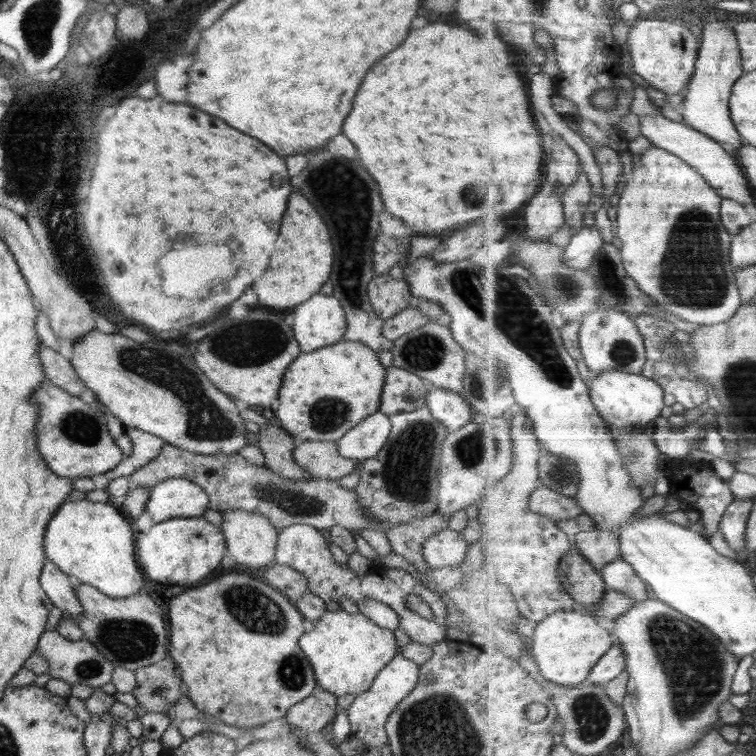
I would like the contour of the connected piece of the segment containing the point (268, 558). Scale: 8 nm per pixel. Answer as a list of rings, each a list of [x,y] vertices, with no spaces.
[[[226,510],[222,513],[224,522],[220,524],[219,531],[226,541],[228,556],[236,564],[246,564],[252,568],[260,568],[259,572],[275,563],[278,529],[270,525],[264,516],[242,510]]]

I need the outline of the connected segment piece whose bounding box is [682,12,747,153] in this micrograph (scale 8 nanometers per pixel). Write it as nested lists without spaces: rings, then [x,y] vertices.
[[[717,12],[718,20],[703,27],[704,37],[698,58],[697,71],[689,84],[689,93],[684,99],[684,120],[700,132],[721,142],[735,153],[742,149],[745,141],[733,119],[731,97],[736,83],[747,75],[743,66],[742,48],[738,32],[729,26],[727,13]]]

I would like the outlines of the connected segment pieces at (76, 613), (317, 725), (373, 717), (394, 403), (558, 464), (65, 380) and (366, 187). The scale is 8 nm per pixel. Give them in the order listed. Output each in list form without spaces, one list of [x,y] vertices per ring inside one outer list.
[[[47,559],[39,579],[52,604],[60,608],[65,616],[70,616],[74,624],[78,624],[77,618],[83,613],[83,608],[74,590],[77,581]]]
[[[317,686],[308,698],[288,709],[285,714],[288,726],[298,729],[299,734],[304,736],[307,732],[322,730],[335,720],[340,710],[336,703],[337,698],[338,696]]]
[[[397,654],[382,670],[378,671],[372,686],[364,692],[355,695],[355,699],[347,708],[348,720],[351,726],[351,736],[358,738],[364,744],[363,750],[369,746],[388,745],[388,736],[385,731],[385,724],[389,714],[396,708],[396,705],[406,698],[416,688],[420,669],[418,664]]]
[[[391,365],[386,367],[379,411],[390,416],[426,406],[428,383],[409,370]]]
[[[544,452],[540,459],[542,484],[568,497],[580,492],[581,478],[575,463],[569,458],[560,458],[551,452]]]
[[[41,340],[38,356],[48,382],[77,397],[87,389],[82,379],[76,374],[72,363],[58,351],[46,347]]]
[[[326,154],[314,156],[300,176],[292,178],[292,184],[298,186],[300,194],[310,200],[310,204],[322,214],[334,247],[334,262],[329,281],[333,284],[332,295],[344,309],[347,322],[343,338],[350,342],[361,342],[374,352],[391,350],[393,341],[382,336],[384,320],[373,311],[367,295],[367,284],[376,274],[373,271],[373,244],[380,232],[378,216],[382,212],[382,198],[378,194],[376,182],[370,178],[366,168],[360,162],[332,158]]]

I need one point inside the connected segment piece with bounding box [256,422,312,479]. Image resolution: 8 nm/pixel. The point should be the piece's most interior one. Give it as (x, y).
(277, 445)

